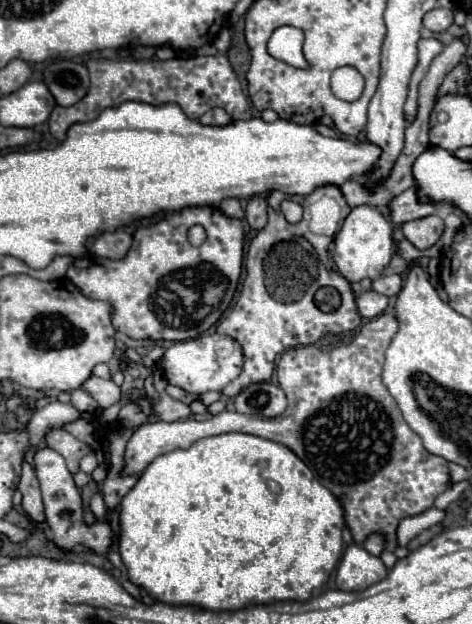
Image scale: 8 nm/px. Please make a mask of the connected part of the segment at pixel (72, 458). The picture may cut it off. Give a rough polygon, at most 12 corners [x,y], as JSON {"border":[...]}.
{"border":[[49,430],[45,444],[59,452],[71,474],[91,448],[67,430]]}

